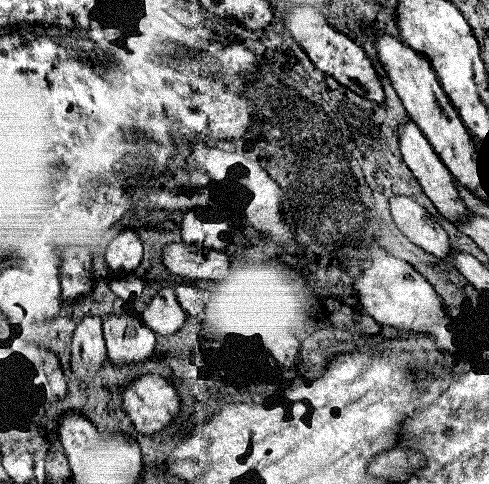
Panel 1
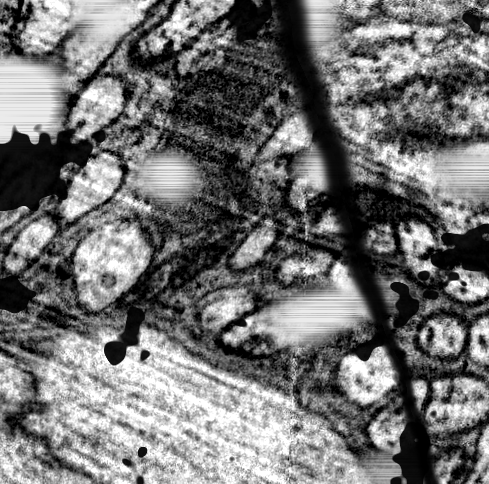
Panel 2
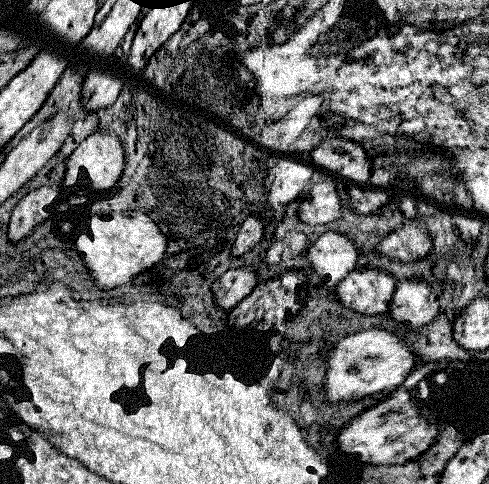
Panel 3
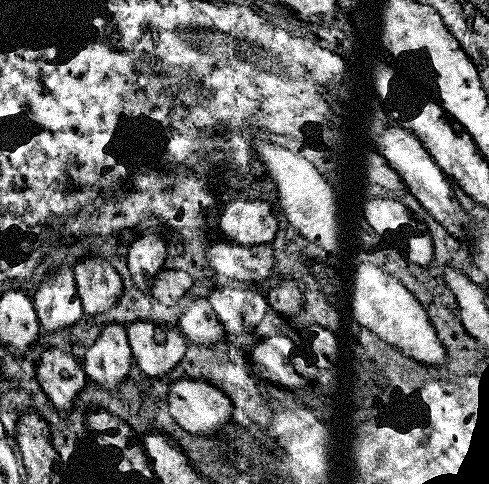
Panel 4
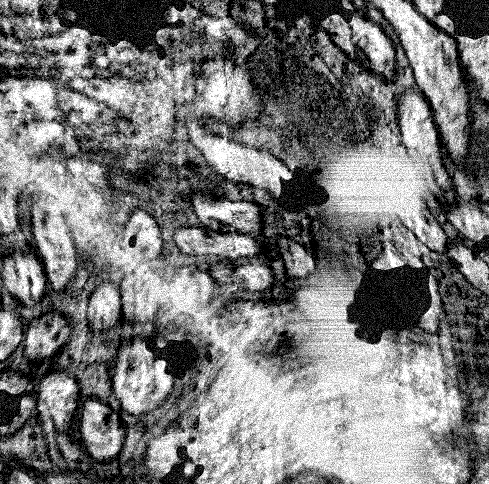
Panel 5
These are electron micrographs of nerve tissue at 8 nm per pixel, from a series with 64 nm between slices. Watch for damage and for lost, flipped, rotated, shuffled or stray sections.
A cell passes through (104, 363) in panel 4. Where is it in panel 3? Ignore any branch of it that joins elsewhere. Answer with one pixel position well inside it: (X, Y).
(416, 302)

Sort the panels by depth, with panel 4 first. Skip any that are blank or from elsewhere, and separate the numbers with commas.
4, 1, 5, 2, 3

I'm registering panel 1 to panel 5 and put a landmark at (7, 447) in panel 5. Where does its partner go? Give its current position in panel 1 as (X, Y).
(36, 480)

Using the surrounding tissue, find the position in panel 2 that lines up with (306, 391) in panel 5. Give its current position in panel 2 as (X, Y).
(207, 400)

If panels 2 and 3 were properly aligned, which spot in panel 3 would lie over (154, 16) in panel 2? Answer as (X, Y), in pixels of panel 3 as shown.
(119, 50)

